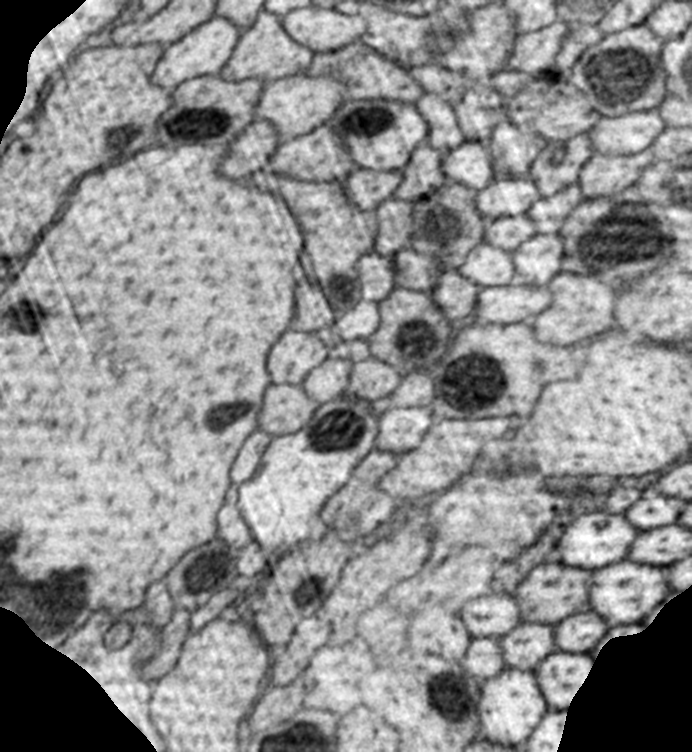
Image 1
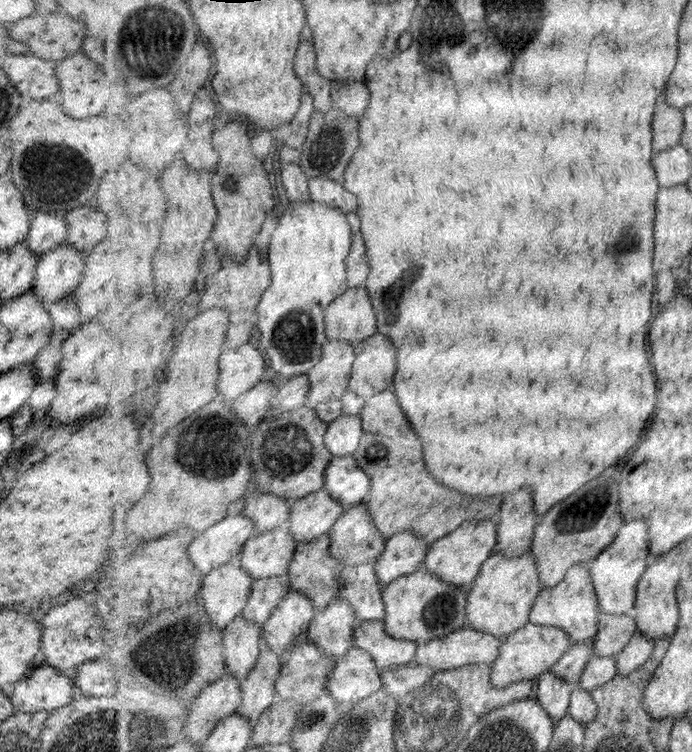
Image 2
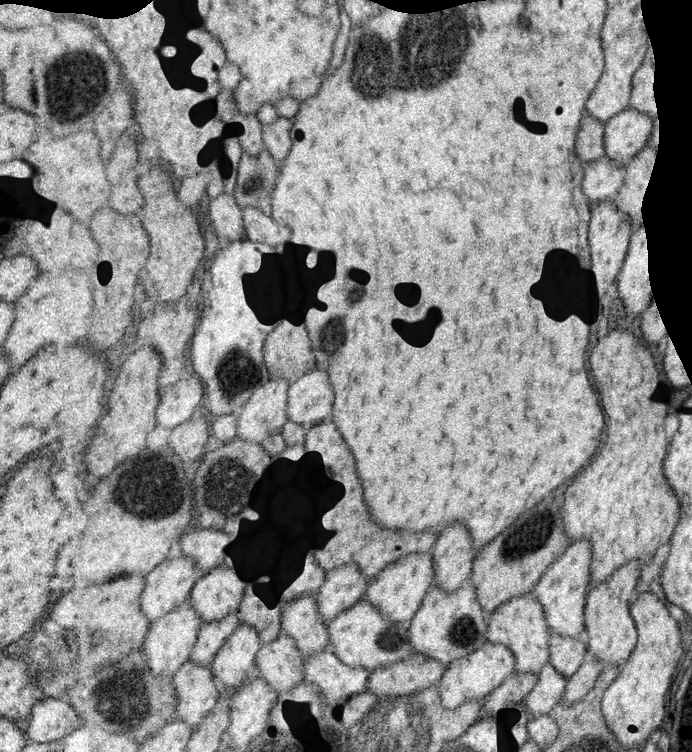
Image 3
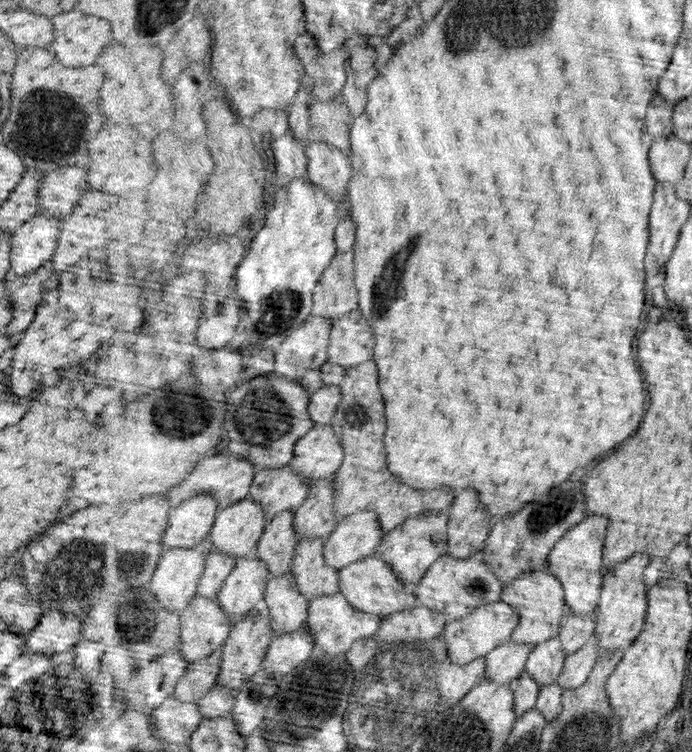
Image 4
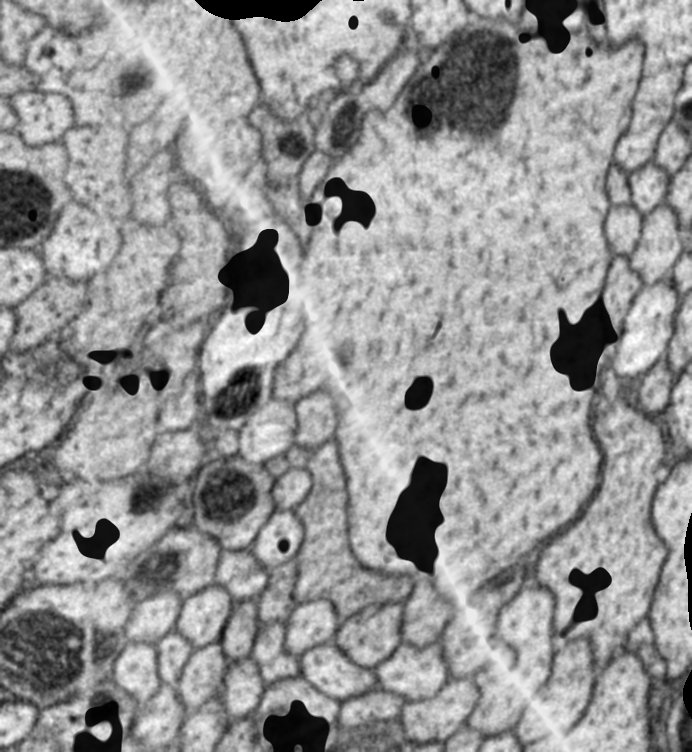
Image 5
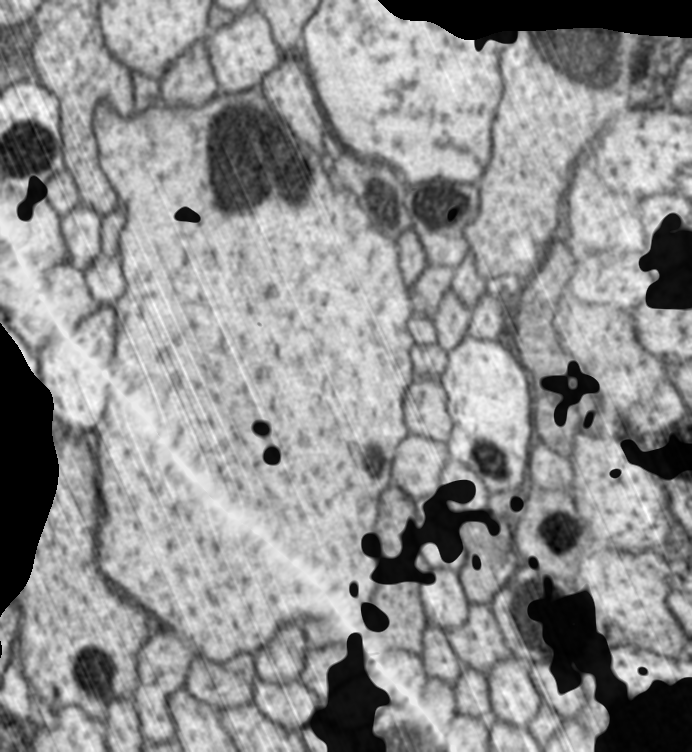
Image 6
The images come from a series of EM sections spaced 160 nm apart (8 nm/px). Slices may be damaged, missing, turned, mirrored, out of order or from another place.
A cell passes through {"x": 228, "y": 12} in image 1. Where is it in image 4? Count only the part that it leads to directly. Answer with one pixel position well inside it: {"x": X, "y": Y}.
{"x": 577, "y": 630}

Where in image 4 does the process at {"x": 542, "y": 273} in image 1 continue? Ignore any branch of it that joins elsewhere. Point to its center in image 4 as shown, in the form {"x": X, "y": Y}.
{"x": 175, "y": 583}

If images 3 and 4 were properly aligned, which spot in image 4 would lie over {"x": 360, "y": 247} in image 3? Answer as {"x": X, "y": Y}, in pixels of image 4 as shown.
{"x": 431, "y": 185}

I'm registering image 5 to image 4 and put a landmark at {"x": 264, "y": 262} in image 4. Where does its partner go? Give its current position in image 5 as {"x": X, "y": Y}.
{"x": 241, "y": 334}

